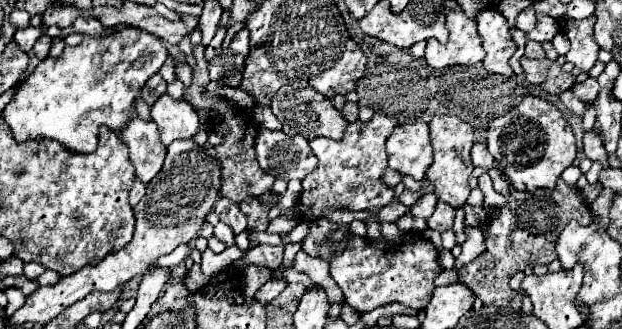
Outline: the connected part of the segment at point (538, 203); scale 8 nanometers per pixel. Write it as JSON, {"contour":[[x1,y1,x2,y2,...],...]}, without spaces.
{"contour":[[559,185,555,189,535,189,533,193,515,191,513,187,509,187,509,195,505,195,505,199,505,205,497,209,497,217,485,221,485,253,459,269,459,281,469,285,485,307,497,305,521,309,521,299,509,287,511,277,527,267,547,265,555,261,555,241,565,225,569,221,591,225,593,217,577,187]]}

